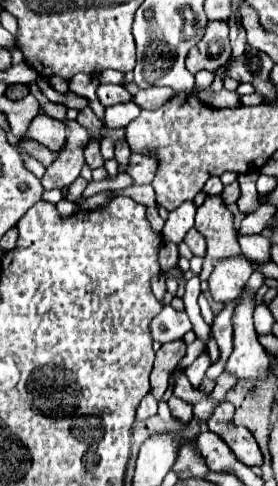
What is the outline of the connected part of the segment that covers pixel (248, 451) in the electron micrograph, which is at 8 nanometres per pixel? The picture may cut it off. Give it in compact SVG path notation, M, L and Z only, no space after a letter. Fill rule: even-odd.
M222 400L216 404L214 414L207 422L208 429L218 434L230 446L230 450L236 454L236 458L242 464L260 466L262 454L260 454L260 448L258 448L254 436L244 426L236 426L232 422L232 418L224 419L226 414L234 414L234 406L230 402Z

